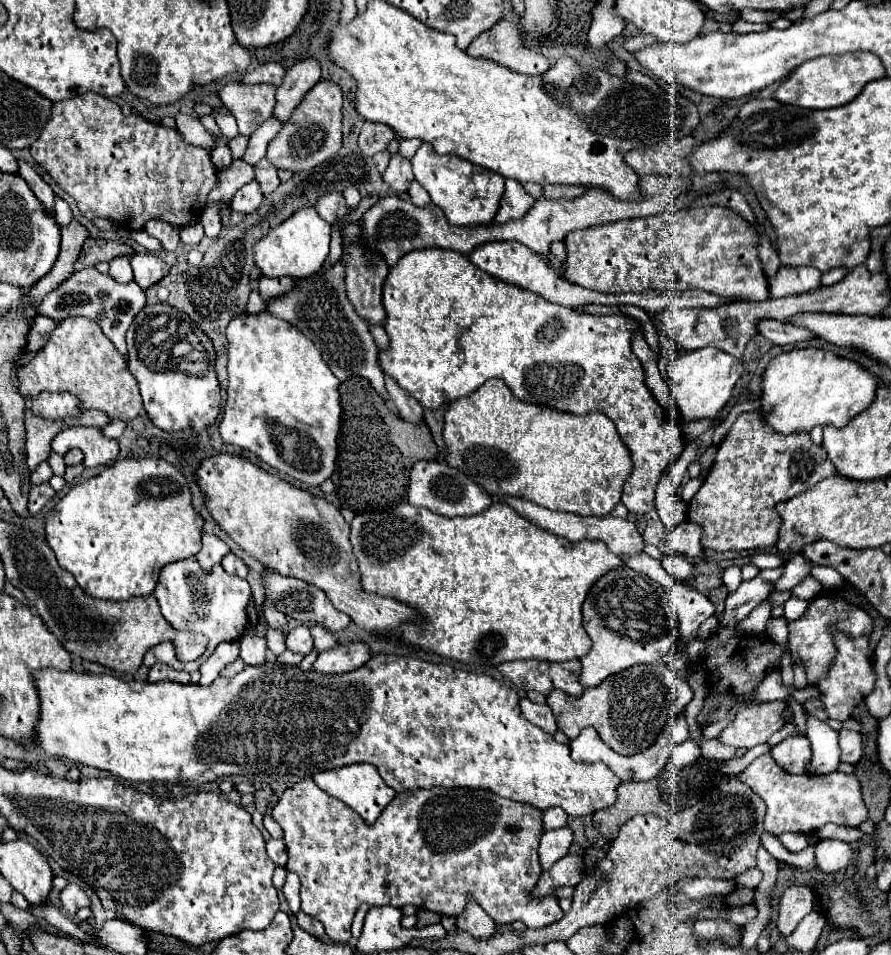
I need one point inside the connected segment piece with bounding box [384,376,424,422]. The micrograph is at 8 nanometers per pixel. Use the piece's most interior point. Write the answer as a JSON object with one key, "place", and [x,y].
{"place":[408,407]}

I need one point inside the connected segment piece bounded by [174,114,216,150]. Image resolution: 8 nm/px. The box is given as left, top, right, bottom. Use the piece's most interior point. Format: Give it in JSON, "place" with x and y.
{"place":[193,132]}

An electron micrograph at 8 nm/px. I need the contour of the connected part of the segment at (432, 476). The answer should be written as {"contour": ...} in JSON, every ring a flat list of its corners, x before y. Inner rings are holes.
{"contour":[[428,460,428,462,416,462,410,472,408,502,412,506,426,508,442,516,470,516,486,510,492,504,492,496,484,494,484,490,478,484,474,484,460,470,448,466,446,462]]}

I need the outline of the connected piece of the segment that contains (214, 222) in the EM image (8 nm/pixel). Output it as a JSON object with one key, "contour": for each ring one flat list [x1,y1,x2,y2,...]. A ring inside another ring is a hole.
{"contour":[[222,202,214,204,214,206,206,206,202,216,200,216,200,222,204,226,204,232,208,238,216,238,222,230,222,224,220,224,220,216,218,216,218,208,220,208]]}

